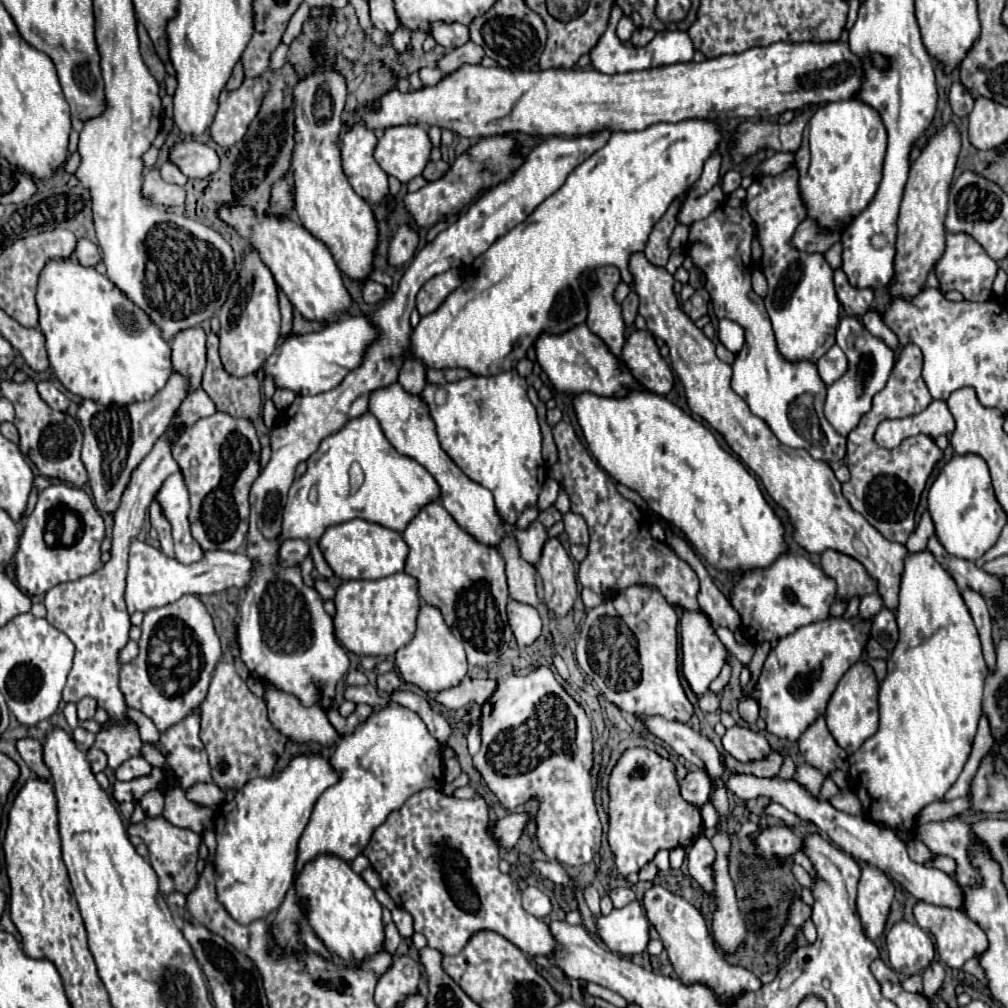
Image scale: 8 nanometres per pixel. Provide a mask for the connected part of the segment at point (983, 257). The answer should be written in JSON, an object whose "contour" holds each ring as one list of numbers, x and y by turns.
{"contour":[[947,233,947,247,943,257,935,265,935,275,939,279,939,289,959,291,967,301,989,301,993,297,993,279,997,275,997,263,985,253,985,249,965,233]]}

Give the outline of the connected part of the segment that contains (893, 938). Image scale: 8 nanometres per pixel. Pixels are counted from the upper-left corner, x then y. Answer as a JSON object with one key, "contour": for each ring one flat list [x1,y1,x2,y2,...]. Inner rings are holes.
{"contour":[[897,921,889,929,885,943,891,967,905,977,921,973,935,957,933,941,915,923]]}

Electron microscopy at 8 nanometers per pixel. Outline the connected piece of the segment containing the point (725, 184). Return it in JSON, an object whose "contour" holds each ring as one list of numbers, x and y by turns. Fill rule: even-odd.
{"contour":[[727,171,725,177,721,179,721,189,723,189,725,195,735,191,739,185,741,185,741,175,737,171]]}

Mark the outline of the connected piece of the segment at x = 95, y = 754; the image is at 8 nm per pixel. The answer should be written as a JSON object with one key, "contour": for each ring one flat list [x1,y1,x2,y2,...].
{"contour":[[91,747,85,755,87,755,87,761,91,763,91,771,93,773,99,773,99,771,103,771,107,767,107,755,103,751]]}

